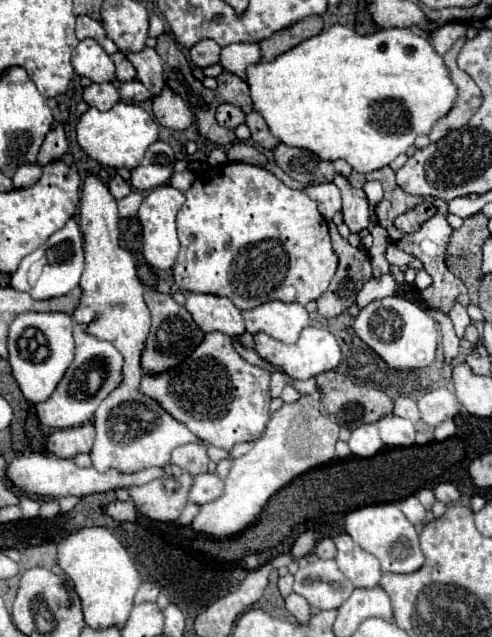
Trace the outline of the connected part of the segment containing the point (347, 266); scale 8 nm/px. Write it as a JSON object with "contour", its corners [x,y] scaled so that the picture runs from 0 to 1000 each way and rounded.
{"contour":[[[667,347],[667,356],[675,372],[675,391],[687,400],[687,422],[679,438],[671,441],[667,457],[642,473],[646,491],[663,501],[699,491],[724,473],[736,447],[756,438],[748,397],[736,388],[715,388],[707,375],[695,375],[675,347]]]}

